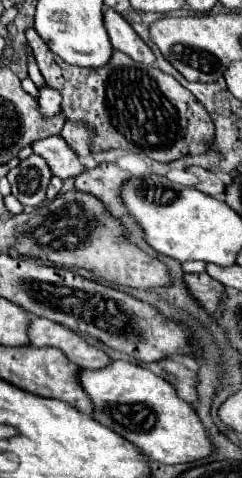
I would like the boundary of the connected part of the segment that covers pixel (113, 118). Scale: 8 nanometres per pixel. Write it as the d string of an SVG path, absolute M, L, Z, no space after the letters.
M34 28L26 32L34 50L38 68L46 84L62 94L62 114L70 122L84 122L94 130L92 152L122 148L146 154L156 162L174 162L190 154L190 144L208 146L214 142L214 126L208 112L192 94L172 76L156 66L132 62L126 54L114 50L112 62L102 68L78 68L56 58Z

